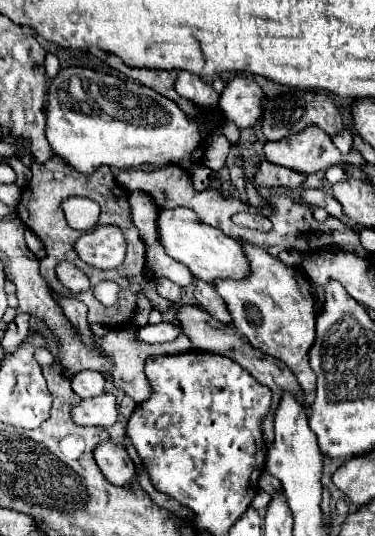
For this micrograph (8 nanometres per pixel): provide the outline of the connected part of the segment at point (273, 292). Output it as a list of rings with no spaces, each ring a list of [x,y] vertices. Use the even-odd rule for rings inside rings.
[[[242,243],[242,249],[250,263],[250,275],[246,279],[216,279],[212,285],[226,301],[236,331],[262,353],[286,363],[296,375],[302,391],[310,393],[316,385],[316,373],[308,365],[308,349],[316,337],[312,281],[306,281],[306,273],[300,269],[284,265],[258,245]]]

